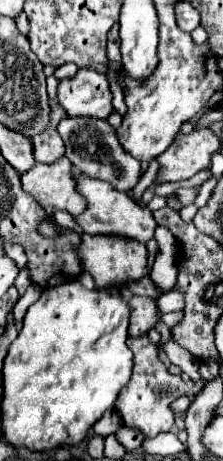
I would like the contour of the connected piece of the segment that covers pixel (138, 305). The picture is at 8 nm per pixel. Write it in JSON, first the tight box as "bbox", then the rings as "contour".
{"bbox":[129,297,157,337],"contour":[[[131,297],[129,299],[129,307],[131,307],[131,325],[129,325],[129,335],[131,337],[145,335],[157,325],[155,299]]]}

